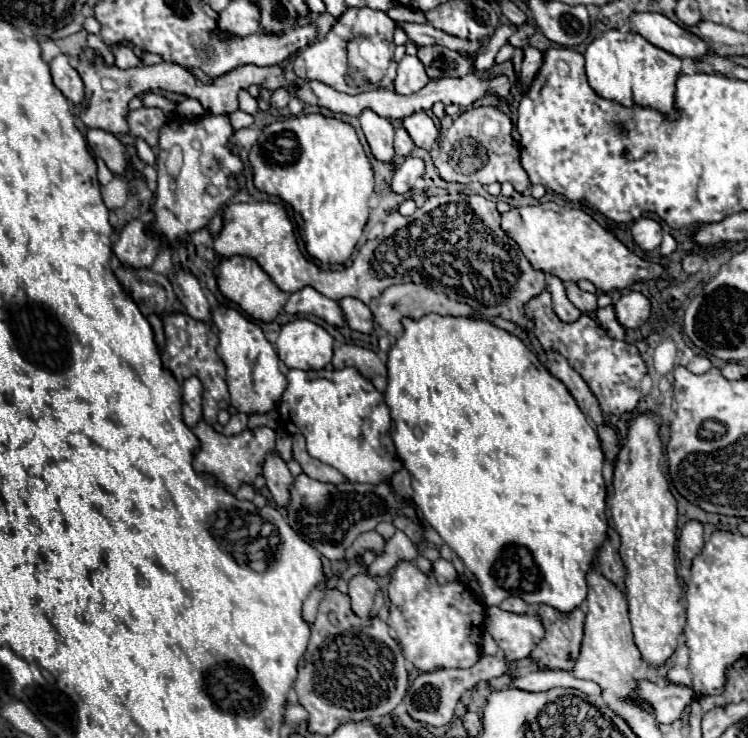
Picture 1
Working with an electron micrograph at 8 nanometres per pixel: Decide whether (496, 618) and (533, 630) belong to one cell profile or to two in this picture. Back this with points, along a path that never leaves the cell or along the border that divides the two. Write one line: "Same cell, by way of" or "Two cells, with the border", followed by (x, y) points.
Same cell, by way of (502, 622)

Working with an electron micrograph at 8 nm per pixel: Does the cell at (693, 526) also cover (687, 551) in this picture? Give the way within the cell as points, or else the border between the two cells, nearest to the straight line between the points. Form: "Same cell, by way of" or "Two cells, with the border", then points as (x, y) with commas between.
Same cell, by way of (686, 551)

